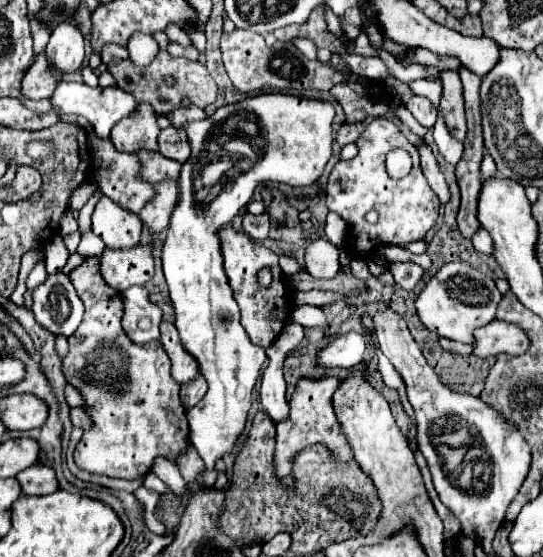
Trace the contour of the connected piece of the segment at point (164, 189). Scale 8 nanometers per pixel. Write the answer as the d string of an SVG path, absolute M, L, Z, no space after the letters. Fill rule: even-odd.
M162 180L162 182L154 182L152 188L156 194L154 194L152 202L148 202L138 212L138 216L140 216L142 224L150 230L152 238L156 238L160 232L164 232L168 228L170 214L178 200L178 186L174 180Z

